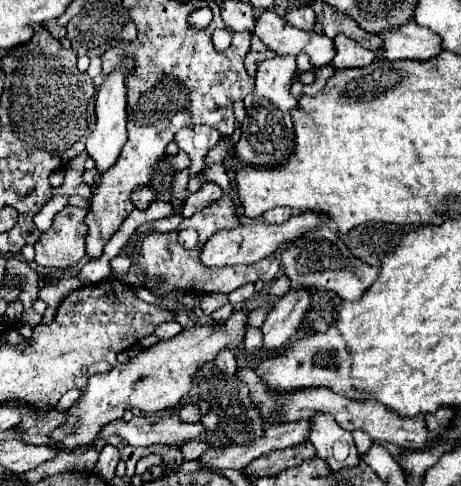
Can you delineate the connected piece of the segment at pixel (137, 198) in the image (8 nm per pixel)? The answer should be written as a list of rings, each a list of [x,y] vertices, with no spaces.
[[[140,186],[140,188],[136,188],[136,192],[132,192],[132,202],[134,202],[134,206],[140,208],[140,210],[148,208],[148,204],[150,204],[154,198],[156,198],[156,190],[154,190],[152,186]]]

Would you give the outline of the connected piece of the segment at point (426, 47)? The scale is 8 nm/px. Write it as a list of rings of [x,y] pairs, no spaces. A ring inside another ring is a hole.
[[[412,20],[378,36],[382,40],[380,54],[384,60],[430,60],[442,52],[440,38]]]

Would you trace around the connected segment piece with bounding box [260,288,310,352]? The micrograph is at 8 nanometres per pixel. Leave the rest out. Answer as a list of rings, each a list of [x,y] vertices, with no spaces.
[[[292,288],[284,298],[280,298],[278,304],[266,316],[264,324],[260,326],[264,334],[262,348],[266,352],[282,350],[298,330],[308,306],[310,306],[310,292],[304,288]]]

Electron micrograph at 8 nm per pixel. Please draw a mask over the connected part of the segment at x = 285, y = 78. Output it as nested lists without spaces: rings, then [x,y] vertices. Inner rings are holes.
[[[272,56],[258,62],[256,70],[256,90],[244,98],[246,118],[242,124],[242,136],[236,142],[236,162],[260,168],[274,168],[288,160],[294,152],[294,120],[292,108],[298,100],[292,96],[290,86],[296,76],[296,58],[294,56]]]

